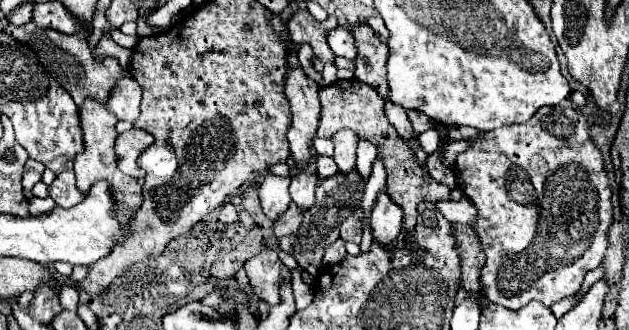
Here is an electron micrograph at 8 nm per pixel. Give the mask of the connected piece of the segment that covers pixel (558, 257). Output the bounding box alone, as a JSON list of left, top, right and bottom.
[455,106,613,310]

